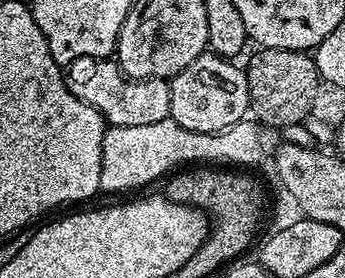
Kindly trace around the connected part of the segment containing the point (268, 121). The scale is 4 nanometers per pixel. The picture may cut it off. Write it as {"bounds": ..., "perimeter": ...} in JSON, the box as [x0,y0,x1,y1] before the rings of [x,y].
{"bounds":[244,48,323,127],"perimeter":[[[257,48],[249,58],[249,66],[244,67],[249,93],[249,114],[262,127],[302,125],[309,114],[314,113],[317,89],[323,83],[312,53],[287,48]]]}

